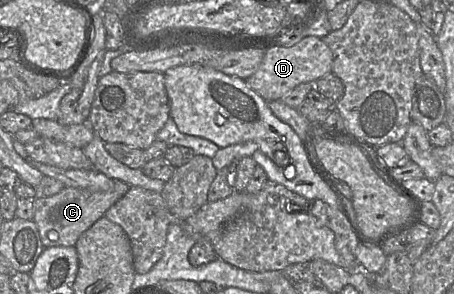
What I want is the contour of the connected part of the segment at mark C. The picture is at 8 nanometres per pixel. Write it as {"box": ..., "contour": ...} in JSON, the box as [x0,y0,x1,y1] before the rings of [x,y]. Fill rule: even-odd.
{"box":[33,180,130,248],"contour":[[[114,180],[113,186],[104,192],[90,192],[88,190],[65,187],[53,196],[35,198],[33,221],[38,228],[44,248],[75,246],[79,237],[103,217],[106,211],[119,201],[129,189],[130,186],[127,183]],[[49,230],[55,230],[59,235],[58,239],[51,241],[47,235]]]}

